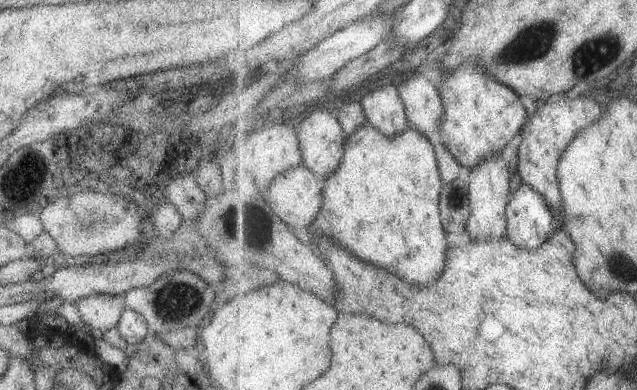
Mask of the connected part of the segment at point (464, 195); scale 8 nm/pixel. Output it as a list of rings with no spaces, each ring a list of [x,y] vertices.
[[[464,176],[444,183],[440,198],[442,221],[447,233],[465,232],[471,214],[470,184]]]

